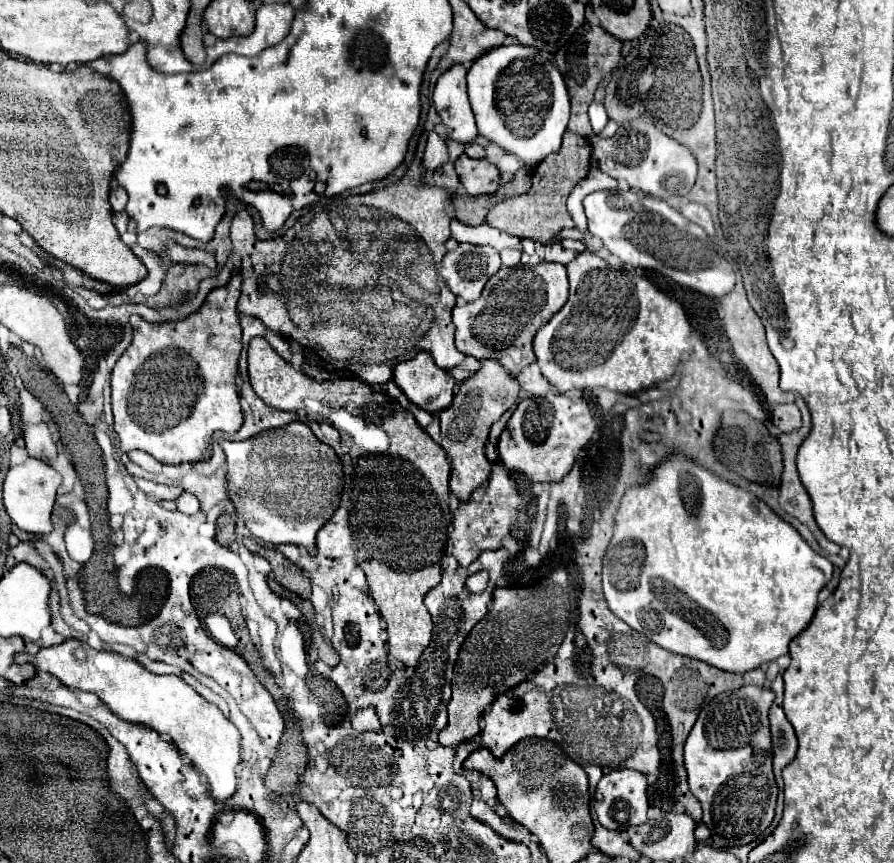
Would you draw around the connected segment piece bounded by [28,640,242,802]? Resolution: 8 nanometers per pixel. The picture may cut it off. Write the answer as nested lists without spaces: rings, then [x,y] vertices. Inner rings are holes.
[[[66,640],[62,644],[42,648],[36,656],[28,658],[30,664],[36,666],[36,670],[50,672],[54,674],[64,686],[70,690],[82,690],[82,692],[94,692],[118,718],[132,722],[132,724],[142,724],[146,728],[156,730],[158,734],[164,734],[170,738],[180,754],[208,780],[210,784],[210,794],[224,802],[236,792],[236,766],[240,764],[240,732],[238,728],[220,712],[216,704],[206,702],[194,688],[190,688],[180,676],[158,676],[148,672],[142,664],[136,660],[124,658],[116,652],[104,652],[104,650],[94,650],[82,640]]]

